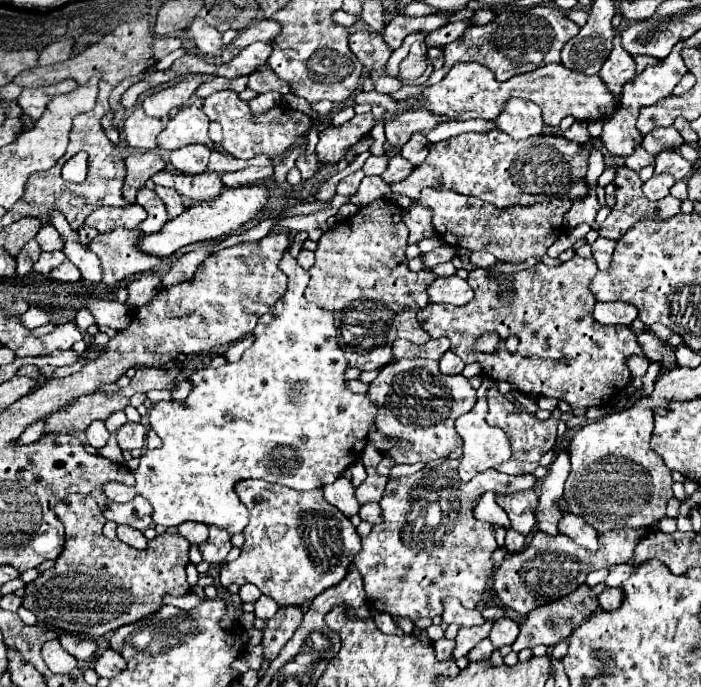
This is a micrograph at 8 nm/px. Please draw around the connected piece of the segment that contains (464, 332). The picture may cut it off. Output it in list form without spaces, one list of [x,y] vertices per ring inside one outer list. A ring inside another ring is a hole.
[[[578,255],[560,267],[538,263],[536,267],[502,275],[490,275],[490,269],[476,267],[470,271],[470,285],[476,295],[468,305],[454,307],[430,303],[418,311],[416,319],[432,339],[448,337],[452,343],[450,351],[464,363],[480,363],[484,377],[508,381],[532,399],[554,397],[558,401],[566,401],[574,415],[584,415],[588,407],[608,405],[624,393],[630,383],[626,359],[634,353],[642,353],[630,327],[606,327],[596,323],[592,317],[596,299],[588,285],[596,273],[598,267],[594,257],[582,259]],[[506,287],[514,293],[510,303],[500,299],[500,293]],[[490,331],[498,333],[502,343],[510,335],[516,335],[520,341],[518,349],[510,353],[504,345],[500,345],[498,353],[474,353],[472,343],[482,333]]]

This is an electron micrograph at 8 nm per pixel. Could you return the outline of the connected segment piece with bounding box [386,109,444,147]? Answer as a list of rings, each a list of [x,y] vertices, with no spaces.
[[[426,109],[406,111],[406,113],[400,113],[394,121],[386,123],[386,139],[392,147],[404,147],[410,141],[412,133],[428,133],[442,121],[444,117],[434,115]]]

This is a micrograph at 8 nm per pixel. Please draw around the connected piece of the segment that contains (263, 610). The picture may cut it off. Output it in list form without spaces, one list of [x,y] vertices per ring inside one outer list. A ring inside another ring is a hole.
[[[260,597],[256,603],[254,603],[254,615],[258,617],[258,619],[270,619],[270,617],[274,617],[276,615],[276,611],[278,611],[278,605],[274,603],[274,599],[270,599],[270,597]]]

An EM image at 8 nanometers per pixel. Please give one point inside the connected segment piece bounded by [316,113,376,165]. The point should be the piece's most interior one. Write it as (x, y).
(334, 141)

